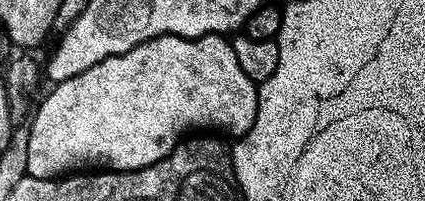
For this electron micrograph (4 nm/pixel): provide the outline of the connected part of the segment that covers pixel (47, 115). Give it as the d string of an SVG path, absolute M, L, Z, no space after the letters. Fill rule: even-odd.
M168 33L162 37L153 37L149 41L139 43L139 47L117 56L109 56L88 68L87 71L83 71L82 74L73 76L69 80L60 81L53 87L54 90L44 99L38 111L36 108L33 118L30 120L28 176L52 180L72 172L73 167L83 164L84 161L101 161L107 164L104 166L110 170L129 173L132 170L142 169L148 165L153 165L156 161L163 160L172 149L177 148L182 138L188 134L185 133L188 129L201 129L197 131L222 129L225 133L247 134L255 123L258 88L258 82L252 81L243 71L243 67L239 67L239 59L235 59L232 44L220 33L208 33L202 37L176 37L173 33Z

